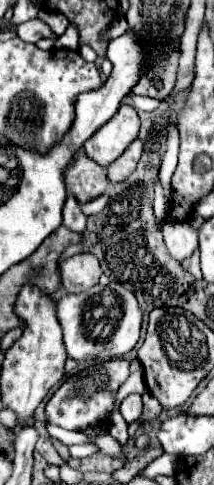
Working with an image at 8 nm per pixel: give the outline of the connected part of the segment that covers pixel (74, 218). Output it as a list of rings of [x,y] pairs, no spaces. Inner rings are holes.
[[[69,195],[67,201],[65,201],[65,207],[63,207],[63,225],[69,231],[83,233],[85,231],[85,221],[87,221],[87,217],[81,213],[81,205],[77,203],[77,199],[73,195]]]

